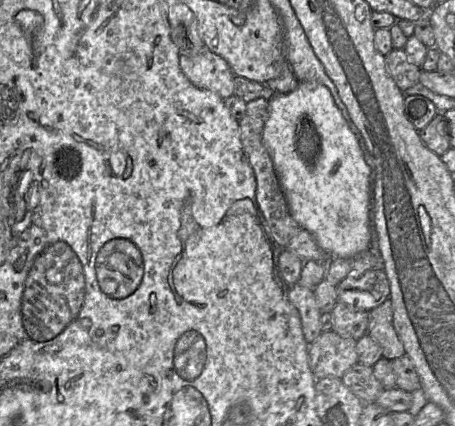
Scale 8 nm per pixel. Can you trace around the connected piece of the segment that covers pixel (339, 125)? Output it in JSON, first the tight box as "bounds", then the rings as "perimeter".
{"bounds":[262,82,373,259],"perimeter":[[[300,82],[294,91],[275,94],[268,103],[269,116],[262,141],[273,161],[292,217],[313,235],[319,247],[332,259],[350,258],[373,249],[371,168],[329,89],[318,83]]]}

